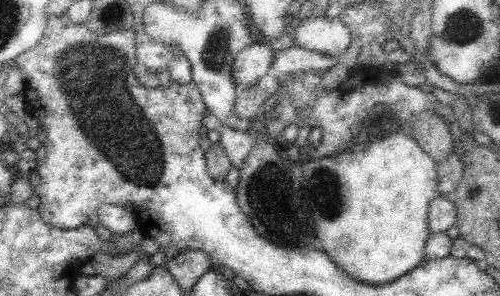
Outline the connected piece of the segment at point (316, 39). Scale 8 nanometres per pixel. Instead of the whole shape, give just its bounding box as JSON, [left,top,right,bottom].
[294,16,352,58]

